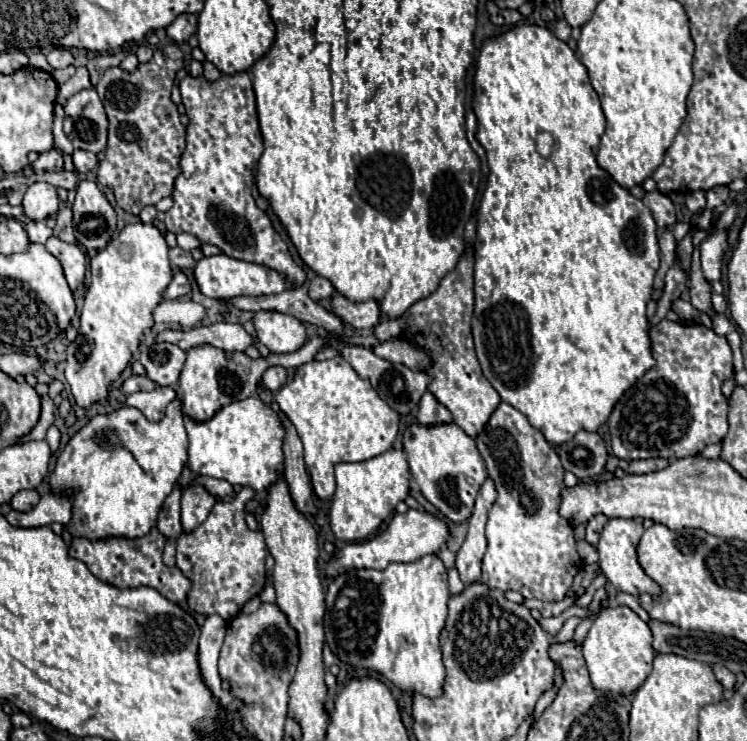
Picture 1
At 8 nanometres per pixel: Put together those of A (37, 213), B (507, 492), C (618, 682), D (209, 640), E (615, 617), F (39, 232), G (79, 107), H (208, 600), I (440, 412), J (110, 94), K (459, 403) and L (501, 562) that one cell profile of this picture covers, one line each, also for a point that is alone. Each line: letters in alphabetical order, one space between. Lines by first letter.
A
B L
C E
D
F
G
H
I
J
K

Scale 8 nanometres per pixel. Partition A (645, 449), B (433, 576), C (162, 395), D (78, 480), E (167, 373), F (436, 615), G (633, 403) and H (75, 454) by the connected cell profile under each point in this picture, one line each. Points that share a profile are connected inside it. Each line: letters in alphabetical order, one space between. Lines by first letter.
A G
B F
C
D H
E

